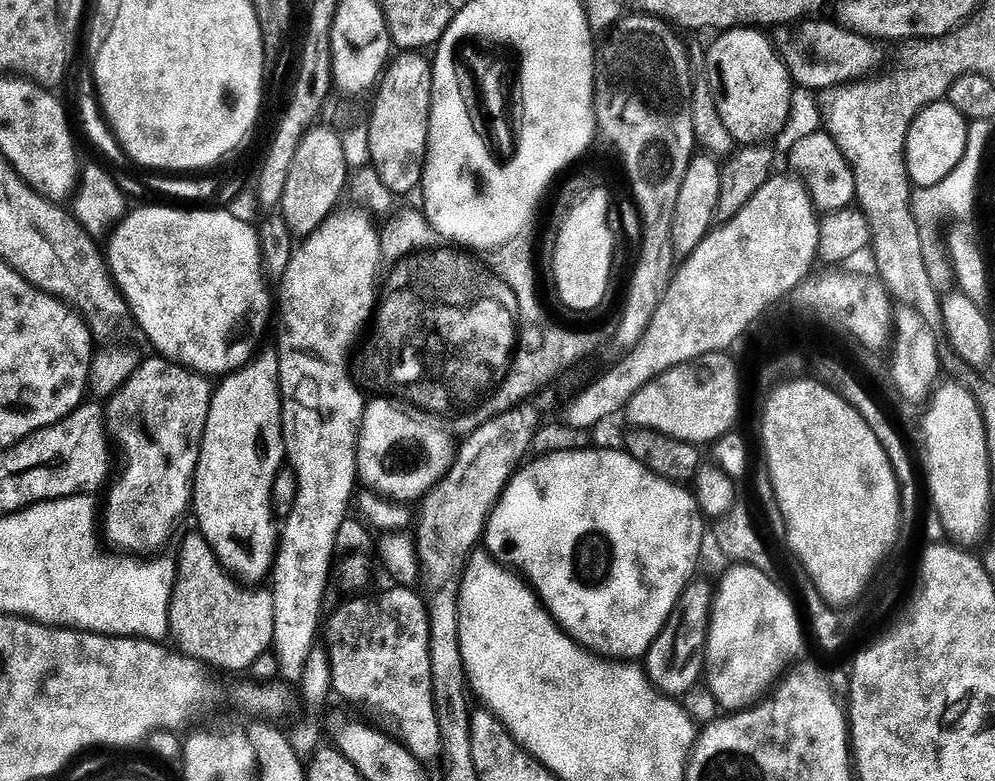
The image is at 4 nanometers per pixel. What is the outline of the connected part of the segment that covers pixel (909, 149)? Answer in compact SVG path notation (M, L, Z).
M946 100L929 104L917 113L904 144L905 175L915 187L934 187L960 164L967 146L968 125L961 112Z

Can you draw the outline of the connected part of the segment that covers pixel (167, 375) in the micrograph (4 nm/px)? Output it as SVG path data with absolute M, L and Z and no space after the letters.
M141 359L132 376L106 404L111 435L124 447L123 459L132 457L133 471L139 476L146 469L161 469L172 460L181 470L195 469L214 391L209 377L173 361L155 359Z

